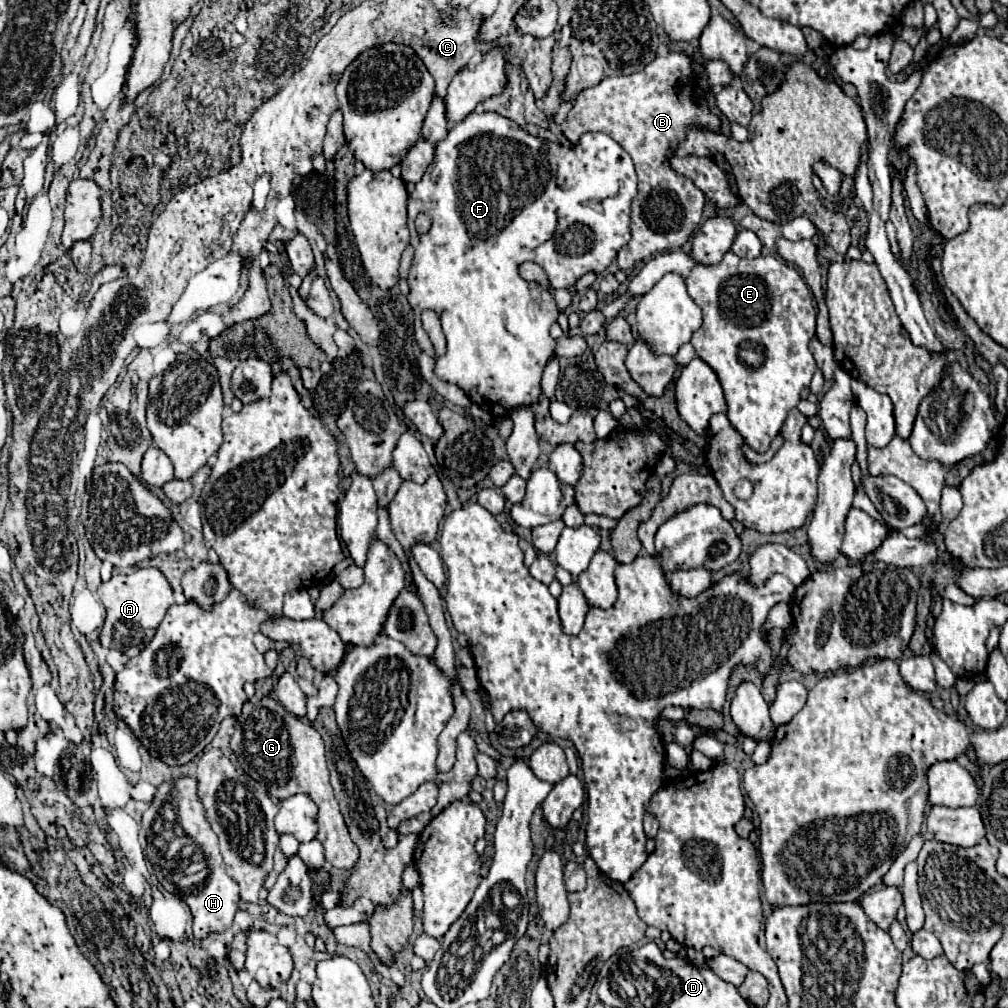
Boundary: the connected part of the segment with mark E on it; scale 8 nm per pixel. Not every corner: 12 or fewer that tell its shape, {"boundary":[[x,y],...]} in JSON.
{"boundary":[[728,251],[686,289],[690,343],[764,453],[818,369],[814,295]]}

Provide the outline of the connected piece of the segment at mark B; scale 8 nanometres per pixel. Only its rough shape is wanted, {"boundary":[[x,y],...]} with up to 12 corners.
{"boundary":[[684,53],[578,93],[562,121],[610,135],[634,161],[632,239],[618,267],[680,249],[704,193],[670,169],[694,103]]}

